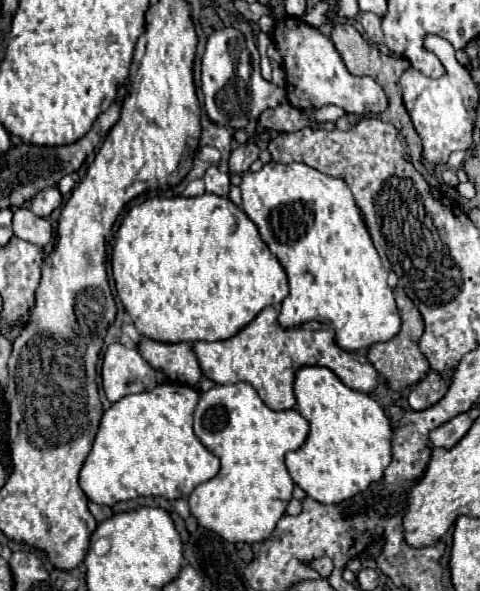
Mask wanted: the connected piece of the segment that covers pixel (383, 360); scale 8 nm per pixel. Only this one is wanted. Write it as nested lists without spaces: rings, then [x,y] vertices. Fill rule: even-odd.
[[[395,288],[395,300],[399,306],[399,314],[401,314],[401,330],[397,336],[393,336],[387,342],[377,342],[369,348],[369,362],[377,368],[379,374],[383,374],[389,382],[389,386],[393,390],[403,390],[407,386],[415,386],[419,384],[419,380],[423,380],[423,376],[427,376],[429,372],[429,362],[427,358],[421,354],[419,350],[419,338],[423,334],[423,318],[417,310],[417,306],[407,298],[407,294],[403,292],[403,288]]]

